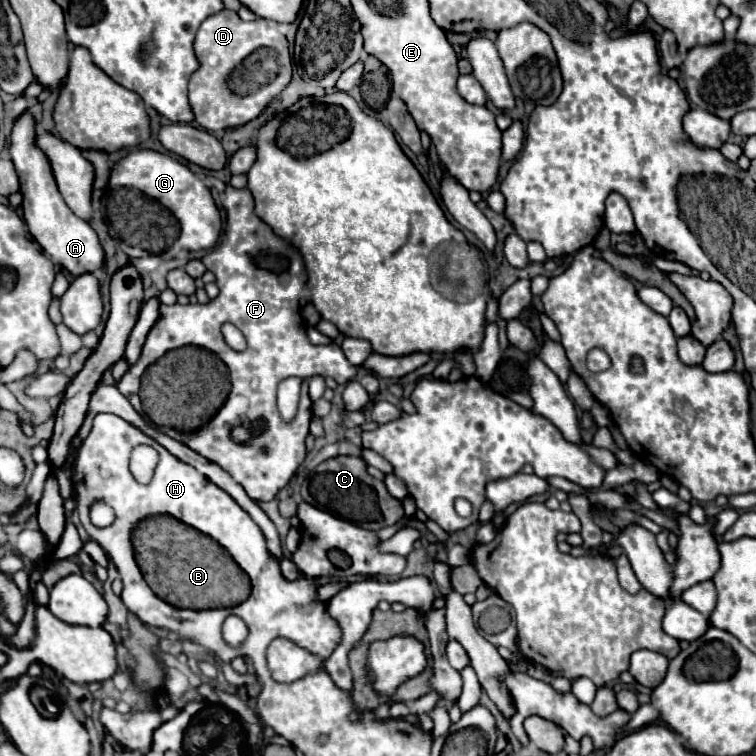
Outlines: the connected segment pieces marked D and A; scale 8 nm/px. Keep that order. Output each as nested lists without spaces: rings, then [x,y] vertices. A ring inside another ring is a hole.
[[[222,9],[214,15],[210,15],[200,25],[200,29],[196,33],[196,41],[194,41],[194,53],[196,53],[200,67],[190,75],[188,99],[190,99],[190,107],[194,111],[196,123],[200,123],[206,131],[240,127],[240,125],[252,121],[254,117],[258,117],[264,111],[264,107],[272,101],[272,99],[234,99],[226,87],[228,73],[238,63],[242,63],[244,57],[248,57],[252,51],[256,51],[260,47],[274,47],[274,51],[278,53],[278,63],[280,63],[280,73],[276,79],[290,81],[292,65],[290,65],[290,53],[288,53],[286,37],[282,33],[278,33],[278,29],[272,23],[268,23],[266,19],[258,17],[250,23],[246,23],[234,11]]]
[[[22,113],[14,121],[10,135],[10,155],[20,177],[20,193],[24,197],[22,209],[28,231],[44,249],[44,253],[52,257],[58,265],[62,265],[72,277],[94,273],[104,265],[104,249],[100,245],[100,239],[96,231],[90,227],[90,223],[76,217],[64,203],[52,177],[52,169],[46,155],[34,145],[34,133],[34,119],[28,113]]]

